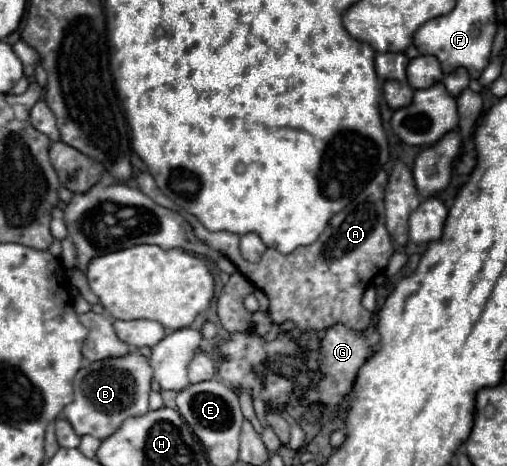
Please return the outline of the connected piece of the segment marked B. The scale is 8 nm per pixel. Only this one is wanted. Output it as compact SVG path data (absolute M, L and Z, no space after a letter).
M129 351L123 357L109 357L103 361L87 363L75 375L75 399L61 415L73 425L77 435L93 435L107 439L127 417L141 417L149 413L149 391L151 391L153 369L149 361L137 351Z

